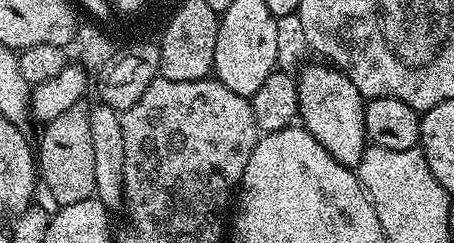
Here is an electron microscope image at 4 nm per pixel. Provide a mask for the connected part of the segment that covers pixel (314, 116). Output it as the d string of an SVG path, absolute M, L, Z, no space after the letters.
M307 63L296 76L301 127L308 129L312 138L316 138L316 142L320 142L320 146L324 146L324 150L336 158L336 162L345 168L357 169L368 147L364 126L366 100L343 72L325 63L317 63Z

